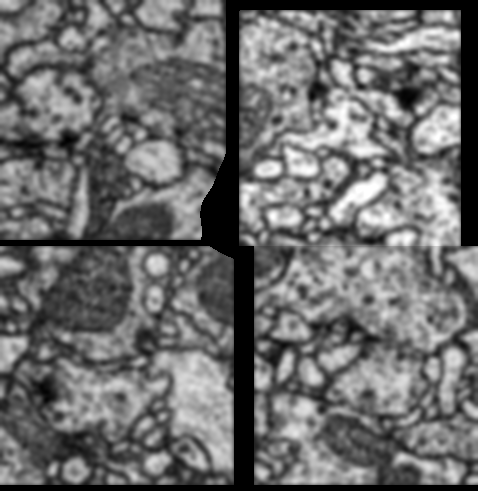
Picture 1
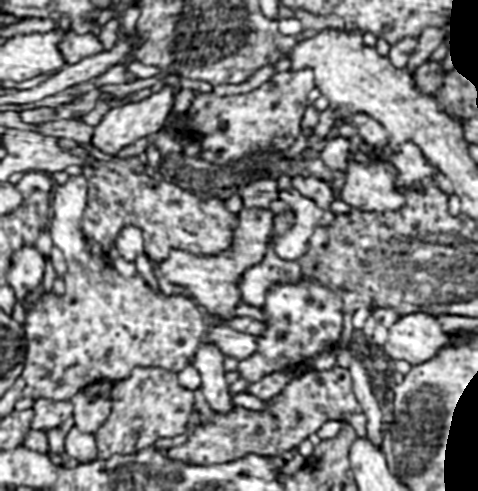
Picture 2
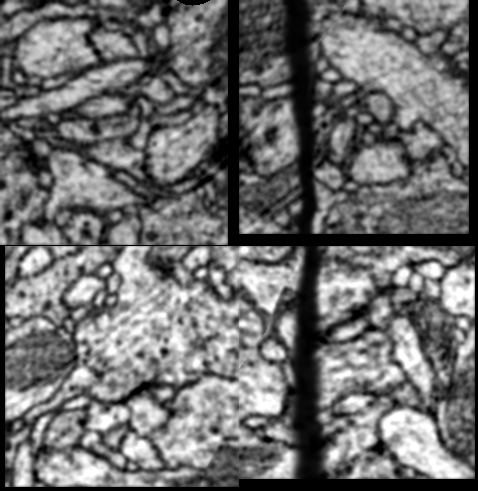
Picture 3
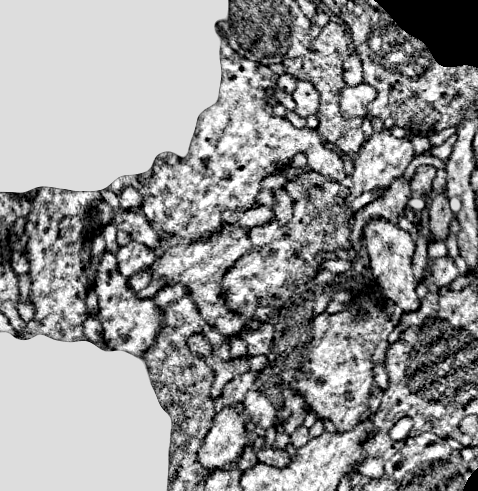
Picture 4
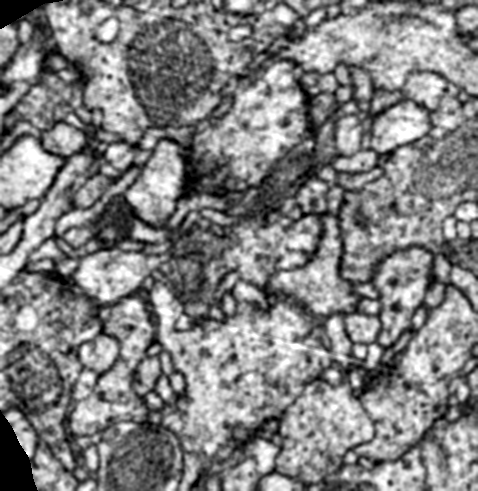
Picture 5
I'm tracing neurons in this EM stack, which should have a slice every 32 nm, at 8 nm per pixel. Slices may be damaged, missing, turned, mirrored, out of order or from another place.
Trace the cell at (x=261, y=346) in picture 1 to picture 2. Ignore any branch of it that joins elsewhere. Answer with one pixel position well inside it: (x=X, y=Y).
(x=40, y=439)

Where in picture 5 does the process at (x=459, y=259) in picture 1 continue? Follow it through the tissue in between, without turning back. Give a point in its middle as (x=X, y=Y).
(x=318, y=284)

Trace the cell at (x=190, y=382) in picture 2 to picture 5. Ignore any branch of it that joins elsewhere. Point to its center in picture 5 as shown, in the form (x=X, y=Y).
(x=331, y=375)

